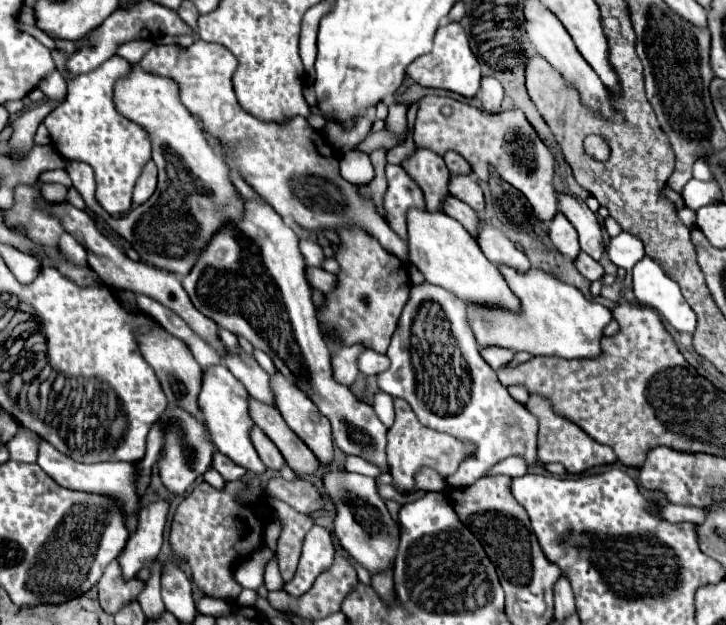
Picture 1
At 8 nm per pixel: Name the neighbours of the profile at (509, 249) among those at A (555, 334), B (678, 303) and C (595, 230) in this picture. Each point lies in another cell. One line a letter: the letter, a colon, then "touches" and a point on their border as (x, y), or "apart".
A: touches (515, 269)
B: apart
C: apart

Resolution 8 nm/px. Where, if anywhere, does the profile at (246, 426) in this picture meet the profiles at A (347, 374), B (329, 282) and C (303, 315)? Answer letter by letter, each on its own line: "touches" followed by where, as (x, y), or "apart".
A: apart
B: apart
C: apart

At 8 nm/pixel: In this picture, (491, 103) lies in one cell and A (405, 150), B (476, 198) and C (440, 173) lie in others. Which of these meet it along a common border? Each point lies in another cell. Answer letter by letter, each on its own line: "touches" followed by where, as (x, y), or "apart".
A: apart
B: apart
C: apart

